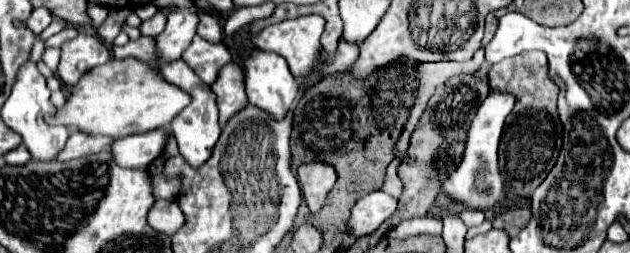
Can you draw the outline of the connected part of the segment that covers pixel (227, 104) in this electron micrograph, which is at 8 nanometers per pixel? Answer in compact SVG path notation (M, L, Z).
M228 63L220 69L216 83L210 85L216 95L216 105L220 111L220 125L224 125L236 111L248 105L244 91L244 73L238 63Z

